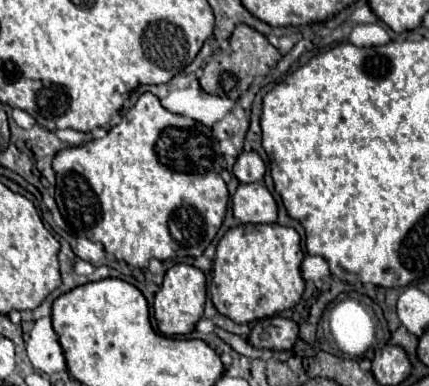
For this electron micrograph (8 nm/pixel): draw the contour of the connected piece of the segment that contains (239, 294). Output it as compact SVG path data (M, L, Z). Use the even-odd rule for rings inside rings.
M240 224L230 228L216 248L210 298L216 310L234 322L254 322L294 308L304 292L300 274L300 236L280 224Z

